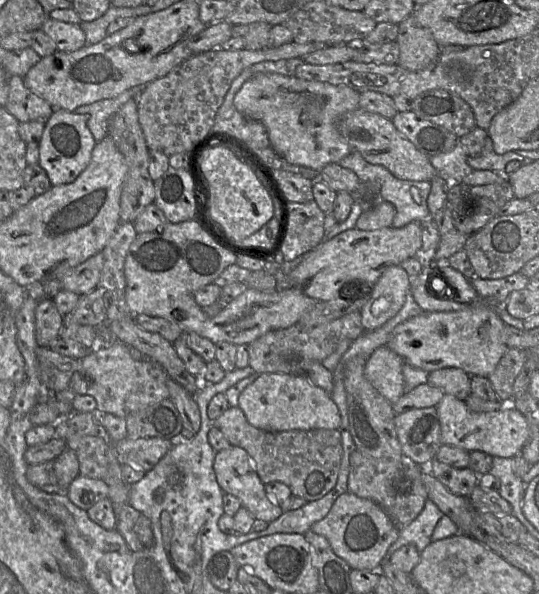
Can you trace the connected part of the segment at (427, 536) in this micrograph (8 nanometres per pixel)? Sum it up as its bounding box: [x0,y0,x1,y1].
[379,500,443,572]

